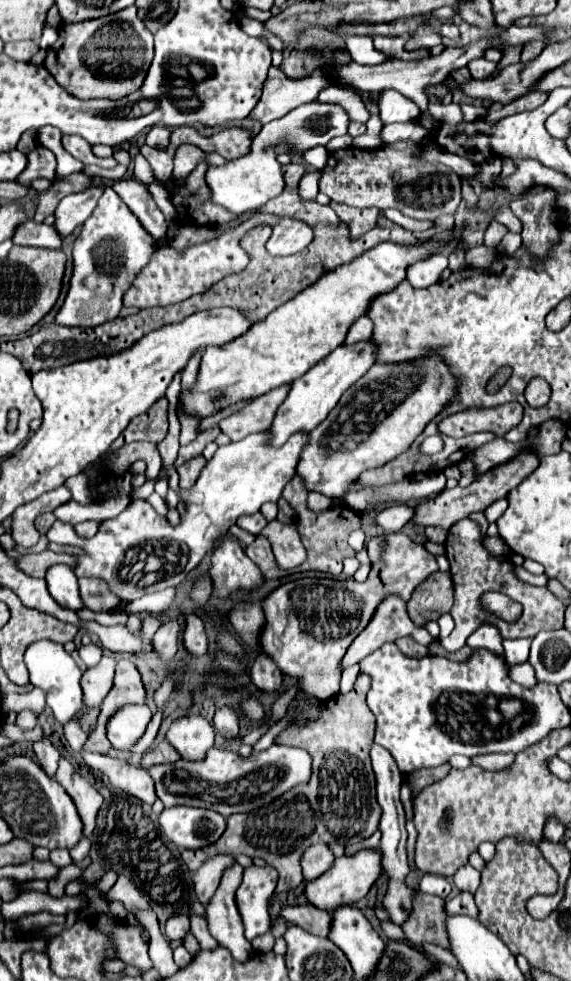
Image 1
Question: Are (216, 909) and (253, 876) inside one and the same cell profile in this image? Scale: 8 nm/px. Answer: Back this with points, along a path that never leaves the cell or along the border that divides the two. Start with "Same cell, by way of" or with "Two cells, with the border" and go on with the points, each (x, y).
Two cells, with the border (244, 869), (242, 875), (242, 882), (236, 893), (236, 901), (238, 911), (241, 913), (242, 921), (244, 924), (245, 938), (249, 942), (251, 942)

